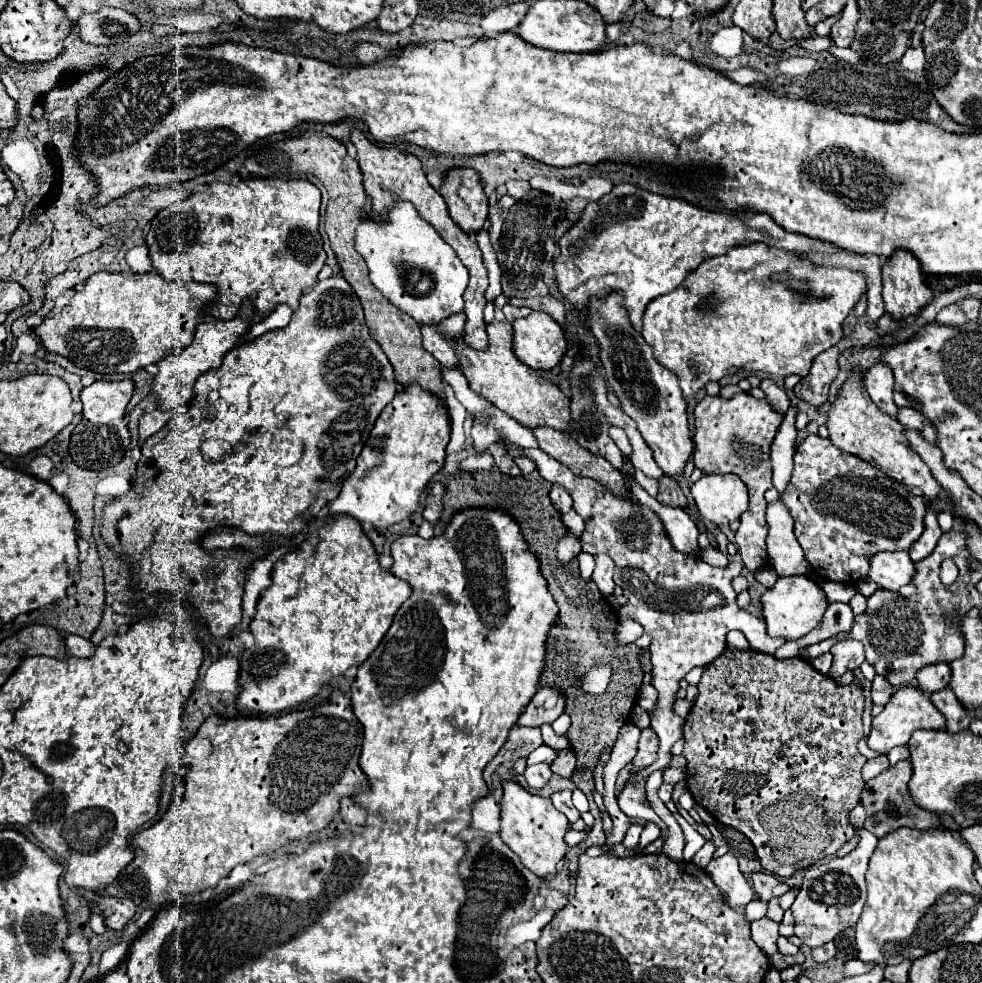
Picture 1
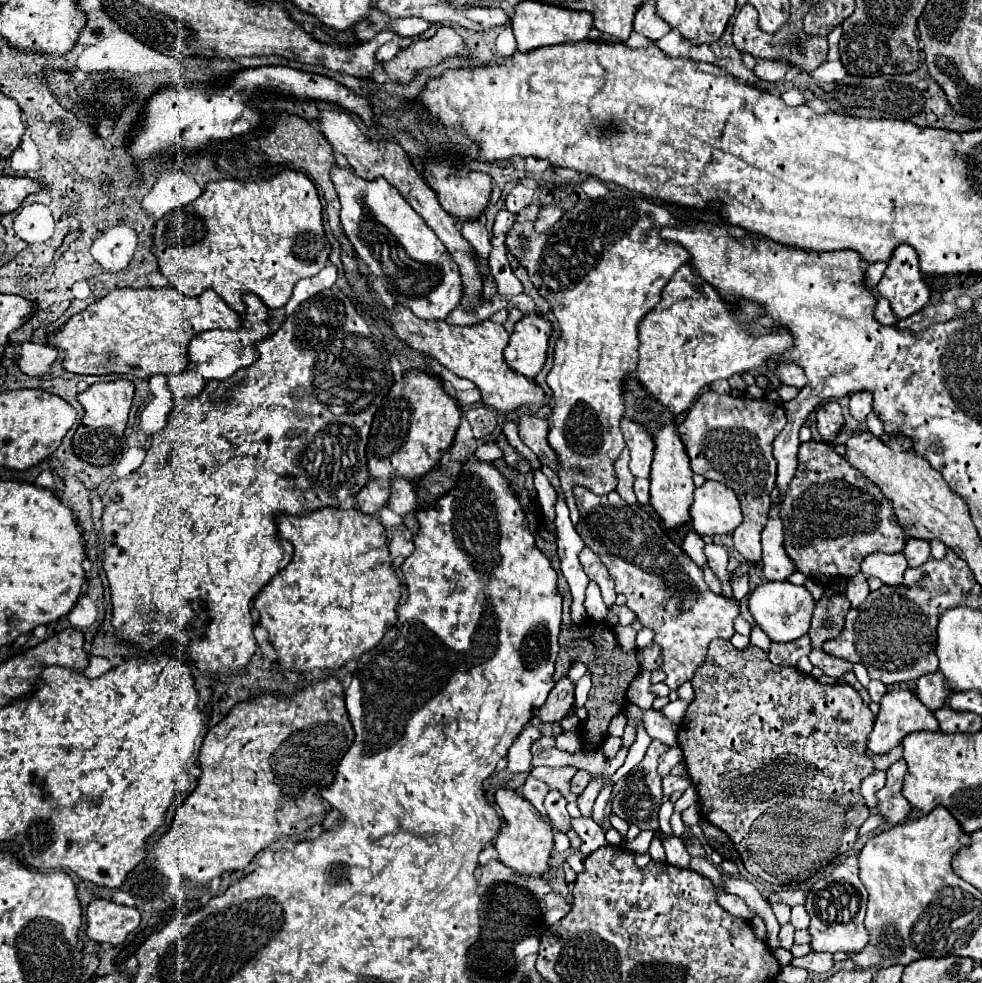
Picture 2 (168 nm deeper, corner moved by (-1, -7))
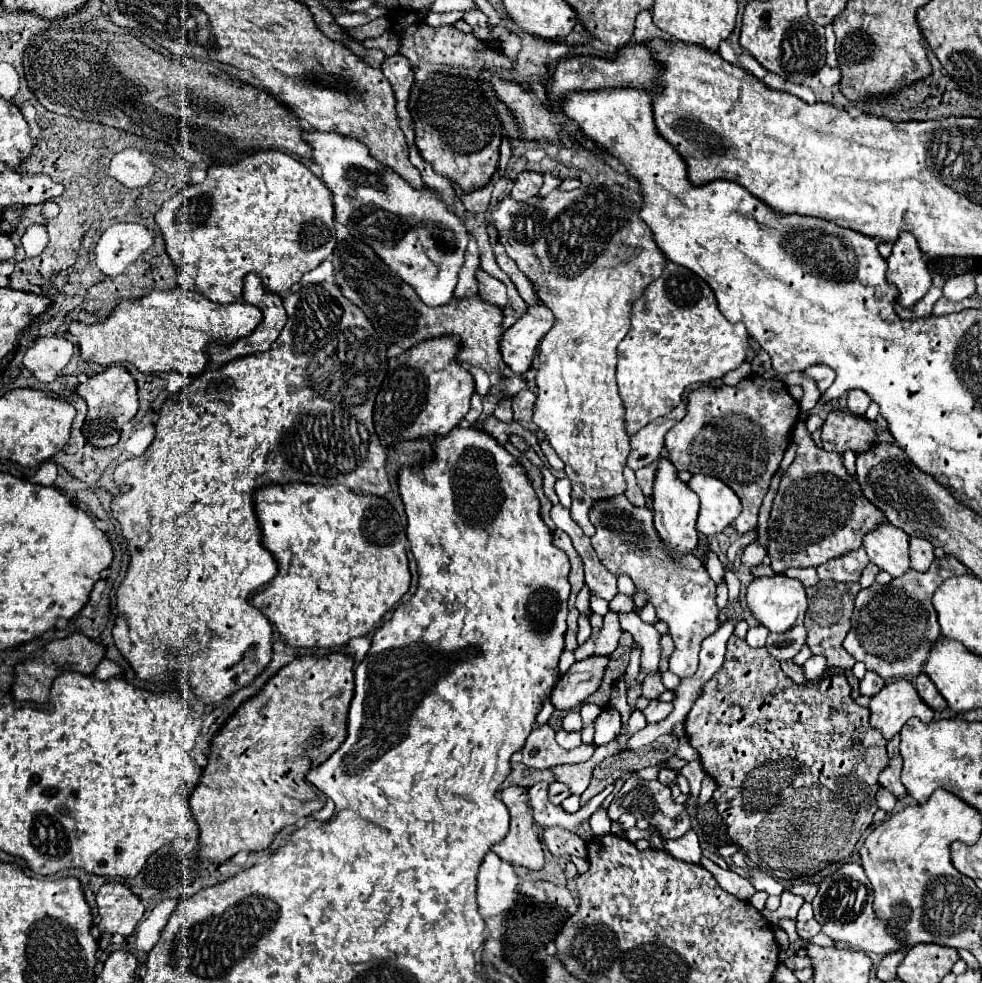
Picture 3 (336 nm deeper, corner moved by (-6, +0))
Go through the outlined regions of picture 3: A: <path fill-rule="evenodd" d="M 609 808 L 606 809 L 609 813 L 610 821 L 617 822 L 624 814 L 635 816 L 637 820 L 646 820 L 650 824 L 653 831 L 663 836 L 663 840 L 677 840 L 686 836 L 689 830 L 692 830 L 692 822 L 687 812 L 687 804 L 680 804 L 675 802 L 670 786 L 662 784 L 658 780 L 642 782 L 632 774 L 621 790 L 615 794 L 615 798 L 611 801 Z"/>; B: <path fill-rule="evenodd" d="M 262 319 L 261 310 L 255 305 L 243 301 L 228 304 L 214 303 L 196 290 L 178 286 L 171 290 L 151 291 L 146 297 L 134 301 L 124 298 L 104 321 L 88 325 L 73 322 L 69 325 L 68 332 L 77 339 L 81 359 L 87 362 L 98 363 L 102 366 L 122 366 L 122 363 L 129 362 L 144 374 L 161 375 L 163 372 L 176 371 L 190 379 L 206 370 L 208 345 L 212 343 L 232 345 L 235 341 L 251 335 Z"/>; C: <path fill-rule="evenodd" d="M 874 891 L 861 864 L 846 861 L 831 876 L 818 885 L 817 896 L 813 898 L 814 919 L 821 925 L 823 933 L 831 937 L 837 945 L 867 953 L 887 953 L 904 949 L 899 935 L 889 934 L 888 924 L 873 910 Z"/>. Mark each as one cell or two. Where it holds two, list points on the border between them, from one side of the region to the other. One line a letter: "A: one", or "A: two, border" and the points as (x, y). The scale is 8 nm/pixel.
A: one
B: one
C: one

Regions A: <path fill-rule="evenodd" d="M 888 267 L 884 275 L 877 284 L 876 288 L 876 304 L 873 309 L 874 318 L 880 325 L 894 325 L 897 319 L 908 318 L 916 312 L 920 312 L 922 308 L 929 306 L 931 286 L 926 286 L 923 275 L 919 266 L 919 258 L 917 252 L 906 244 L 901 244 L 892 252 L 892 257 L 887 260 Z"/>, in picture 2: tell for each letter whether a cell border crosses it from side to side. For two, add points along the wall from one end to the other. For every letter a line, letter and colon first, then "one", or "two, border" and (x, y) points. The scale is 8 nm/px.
A: two, border (876, 294), (881, 294), (887, 300), (892, 315), (896, 319)

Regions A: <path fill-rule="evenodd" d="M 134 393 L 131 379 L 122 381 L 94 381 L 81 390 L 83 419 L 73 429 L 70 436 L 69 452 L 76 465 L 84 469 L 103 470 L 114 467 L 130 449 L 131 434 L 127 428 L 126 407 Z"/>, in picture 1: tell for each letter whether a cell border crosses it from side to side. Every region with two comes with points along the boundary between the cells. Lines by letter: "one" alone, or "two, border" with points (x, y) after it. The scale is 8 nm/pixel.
A: one

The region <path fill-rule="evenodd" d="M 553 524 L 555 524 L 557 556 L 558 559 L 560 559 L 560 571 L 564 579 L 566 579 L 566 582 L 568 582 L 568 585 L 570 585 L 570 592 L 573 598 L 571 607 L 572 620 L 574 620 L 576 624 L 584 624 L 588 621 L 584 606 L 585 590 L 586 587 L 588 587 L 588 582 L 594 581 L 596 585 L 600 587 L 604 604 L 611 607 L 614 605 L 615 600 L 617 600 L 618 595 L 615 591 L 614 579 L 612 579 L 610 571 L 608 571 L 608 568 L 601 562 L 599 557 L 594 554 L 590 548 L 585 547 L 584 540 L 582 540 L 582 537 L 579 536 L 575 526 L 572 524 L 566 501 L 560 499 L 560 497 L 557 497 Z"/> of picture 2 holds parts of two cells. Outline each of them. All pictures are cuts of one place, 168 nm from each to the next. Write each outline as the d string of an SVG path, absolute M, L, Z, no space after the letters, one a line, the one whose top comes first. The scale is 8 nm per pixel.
M557 497L553 524L555 524L560 571L568 585L570 585L573 598L571 607L572 620L576 624L584 624L588 621L584 599L589 579L583 570L582 563L580 563L579 555L582 549L585 548L585 543L572 524L566 501L560 499L560 497Z
M588 547L582 549L579 557L580 563L582 563L583 570L585 574L588 575L589 581L594 581L596 585L600 587L604 604L609 607L614 605L618 593L615 591L614 579L612 579L608 568Z

